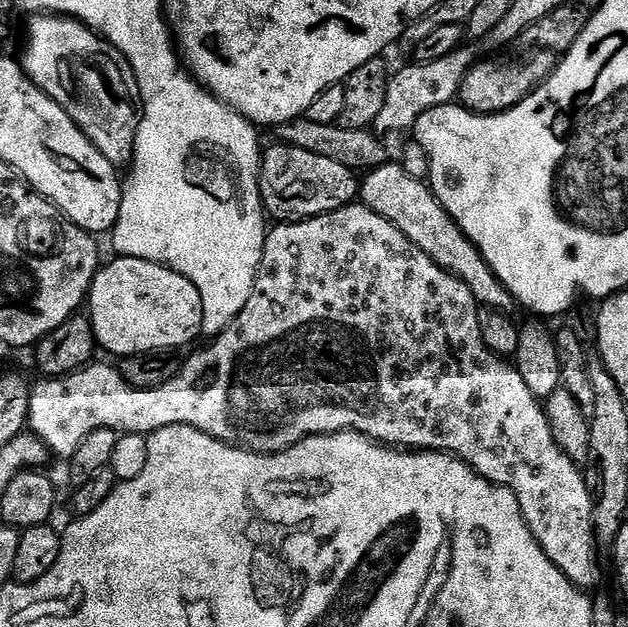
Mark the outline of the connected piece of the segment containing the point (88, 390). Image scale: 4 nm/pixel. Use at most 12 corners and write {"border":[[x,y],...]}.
{"border":[[360,203],[277,223],[247,307],[136,389],[38,380],[54,458],[186,425],[361,433],[509,489],[582,591],[593,497],[479,306]]}

